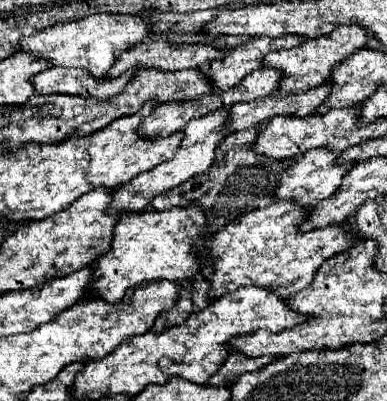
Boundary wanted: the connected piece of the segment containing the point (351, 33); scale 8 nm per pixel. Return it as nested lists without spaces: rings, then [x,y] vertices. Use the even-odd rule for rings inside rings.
[[[341,25],[337,27],[337,31],[331,31],[329,35],[321,35],[321,39],[305,39],[299,47],[293,47],[289,51],[269,51],[265,55],[265,65],[277,67],[283,71],[279,95],[305,91],[311,87],[319,87],[325,79],[329,79],[329,71],[333,71],[333,67],[341,63],[341,59],[347,59],[351,53],[365,47],[367,37],[369,37],[369,31],[365,31],[365,27]]]

